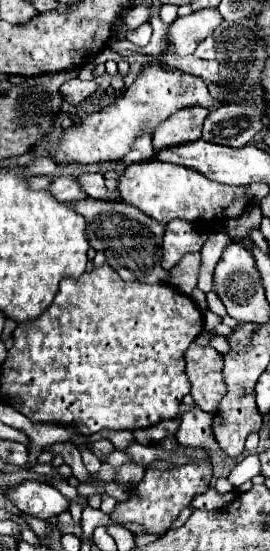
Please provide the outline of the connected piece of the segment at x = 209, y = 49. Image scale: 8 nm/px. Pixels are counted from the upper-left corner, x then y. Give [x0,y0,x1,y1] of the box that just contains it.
[193,36,215,60]

